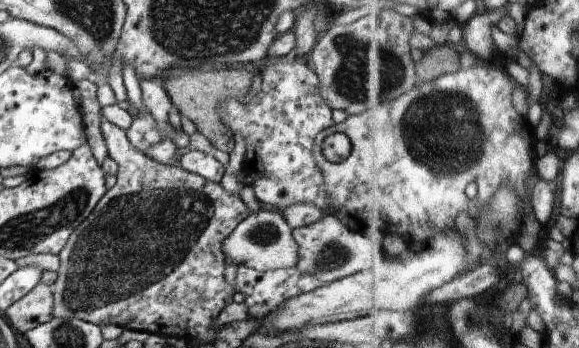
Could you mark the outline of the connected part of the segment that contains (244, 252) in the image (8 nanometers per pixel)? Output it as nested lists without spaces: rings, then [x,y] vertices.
[[[264,207],[251,213],[223,240],[222,252],[227,260],[233,260],[233,264],[241,264],[257,271],[289,269],[296,267],[299,262],[299,246],[293,239],[290,225],[281,212]]]

